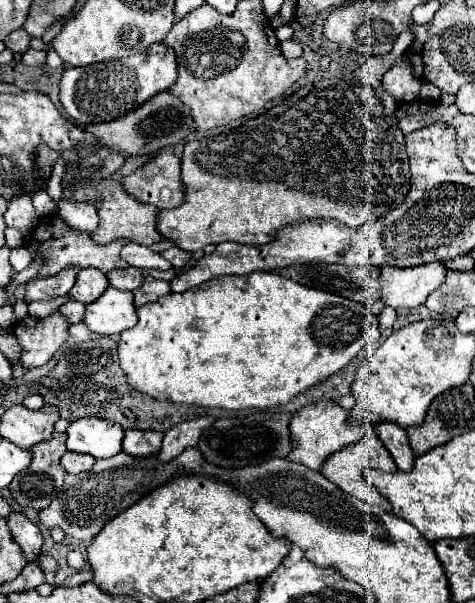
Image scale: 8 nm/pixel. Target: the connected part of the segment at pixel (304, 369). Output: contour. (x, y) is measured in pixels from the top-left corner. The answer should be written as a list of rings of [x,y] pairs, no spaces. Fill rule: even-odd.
[[[254,272],[246,276],[218,276],[212,278],[196,288],[190,288],[182,294],[168,294],[162,296],[162,300],[156,300],[152,304],[144,304],[138,308],[138,324],[130,330],[124,330],[118,340],[118,356],[122,370],[126,372],[126,378],[130,386],[146,392],[148,396],[154,396],[156,400],[170,400],[170,402],[182,402],[182,404],[198,404],[206,408],[226,408],[226,410],[244,410],[244,408],[270,408],[270,406],[282,406],[294,400],[298,394],[306,392],[312,386],[322,384],[332,374],[342,370],[358,352],[374,344],[380,338],[378,328],[378,316],[374,316],[362,302],[354,302],[348,298],[342,298],[338,294],[322,292],[316,288],[302,286],[290,278],[284,278],[280,274],[272,272]]]

